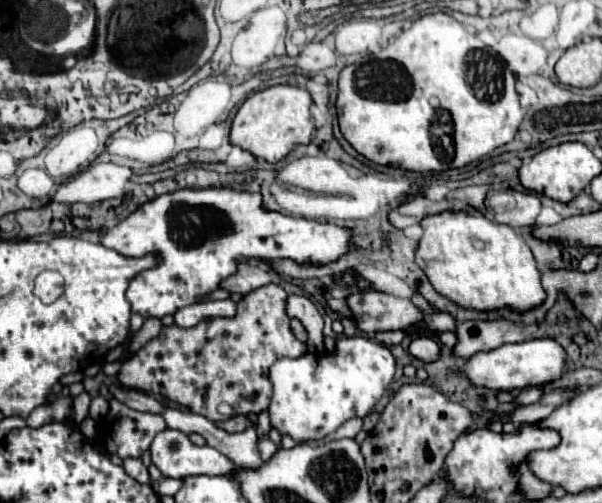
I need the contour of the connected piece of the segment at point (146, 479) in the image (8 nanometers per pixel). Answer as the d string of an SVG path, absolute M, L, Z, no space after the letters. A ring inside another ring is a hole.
M125 458L123 468L129 476L133 476L133 480L141 484L151 484L151 476L147 472L147 466L141 462L141 458Z

